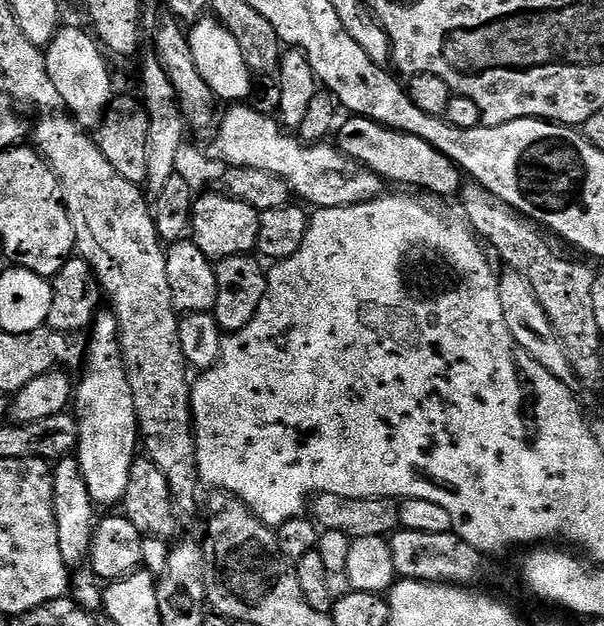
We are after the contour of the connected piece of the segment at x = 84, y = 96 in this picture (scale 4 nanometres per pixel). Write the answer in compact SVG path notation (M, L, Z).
M61 26L60 32L44 51L44 60L50 73L50 81L54 81L54 89L58 89L61 104L75 116L81 127L92 129L99 124L104 112L108 110L114 92L112 75L108 72L107 61L104 60L105 52L99 42L85 31L80 27Z

